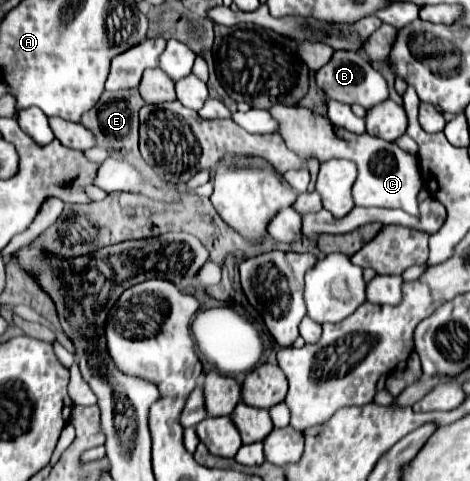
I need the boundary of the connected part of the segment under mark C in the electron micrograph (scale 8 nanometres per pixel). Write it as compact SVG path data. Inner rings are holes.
M282 103L272 105L270 115L278 123L278 133L286 141L286 147L292 149L302 161L310 157L340 157L350 159L358 167L358 177L352 187L354 205L360 207L388 207L388 209L402 209L410 215L418 215L418 191L422 189L422 177L418 169L418 159L406 151L402 151L396 143L376 139L368 133L356 135L346 131L344 127L332 125L332 121L312 109L304 107L288 107ZM312 125L312 127L308 127ZM298 141L298 143L290 143Z

